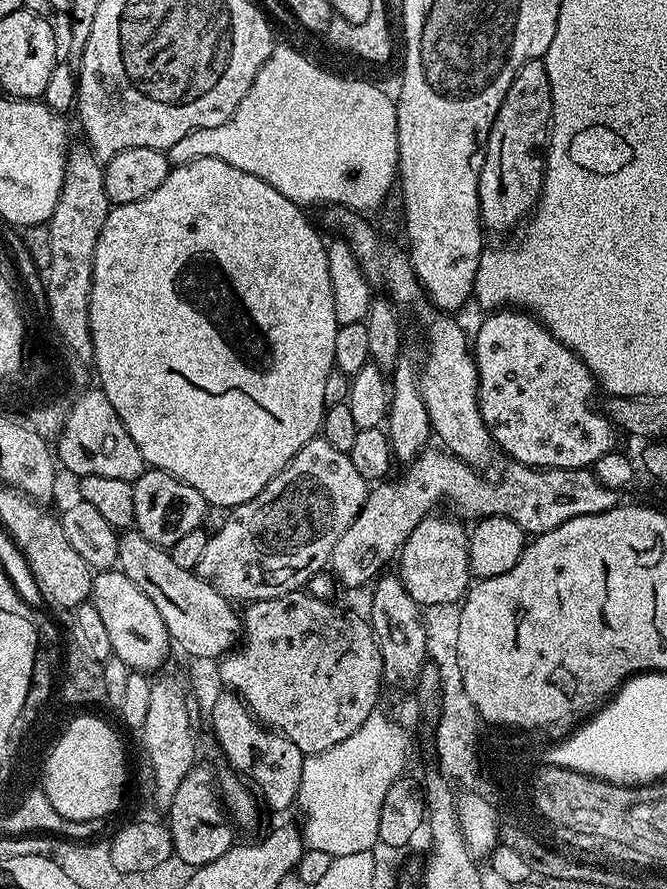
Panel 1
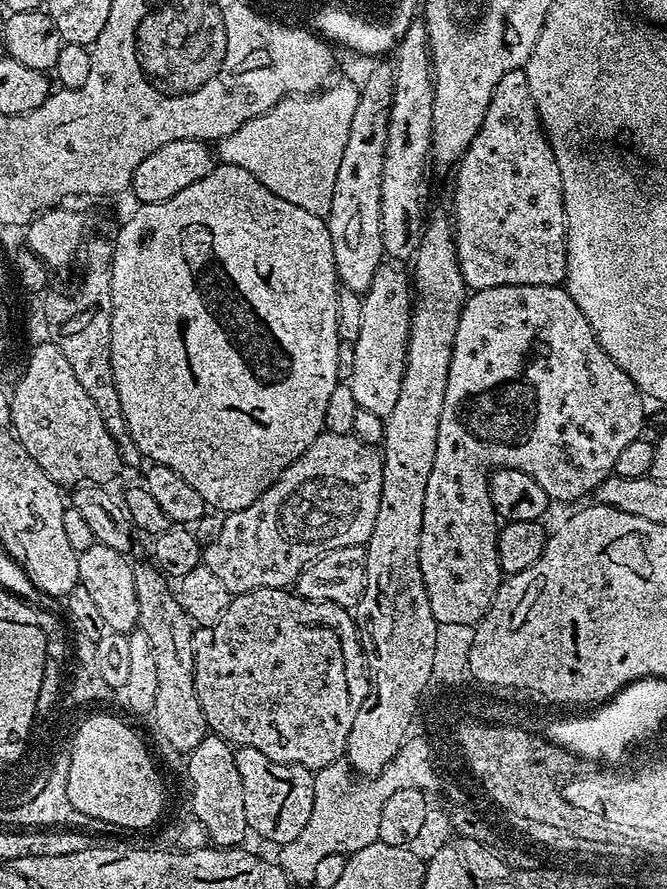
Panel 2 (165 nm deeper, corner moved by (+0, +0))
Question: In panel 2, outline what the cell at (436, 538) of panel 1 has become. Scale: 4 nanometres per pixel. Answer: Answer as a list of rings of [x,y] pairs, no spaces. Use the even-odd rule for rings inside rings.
[[[539,284],[538,286],[494,286],[473,291],[465,299],[464,309],[458,318],[458,334],[454,334],[454,350],[450,358],[450,374],[446,378],[446,398],[442,398],[442,418],[438,418],[438,450],[434,450],[434,470],[430,470],[430,482],[426,482],[426,506],[422,510],[422,542],[420,543],[420,569],[426,594],[430,598],[430,610],[434,610],[437,625],[460,623],[475,626],[492,605],[496,591],[500,588],[502,573],[498,562],[496,533],[498,517],[490,502],[488,478],[490,473],[501,468],[520,468],[522,474],[530,474],[542,490],[548,492],[553,501],[580,500],[593,493],[596,487],[608,476],[613,475],[618,454],[630,442],[641,439],[644,428],[645,397],[634,386],[630,374],[602,350],[586,314],[578,310],[578,302],[570,298],[567,288],[558,284]]]

